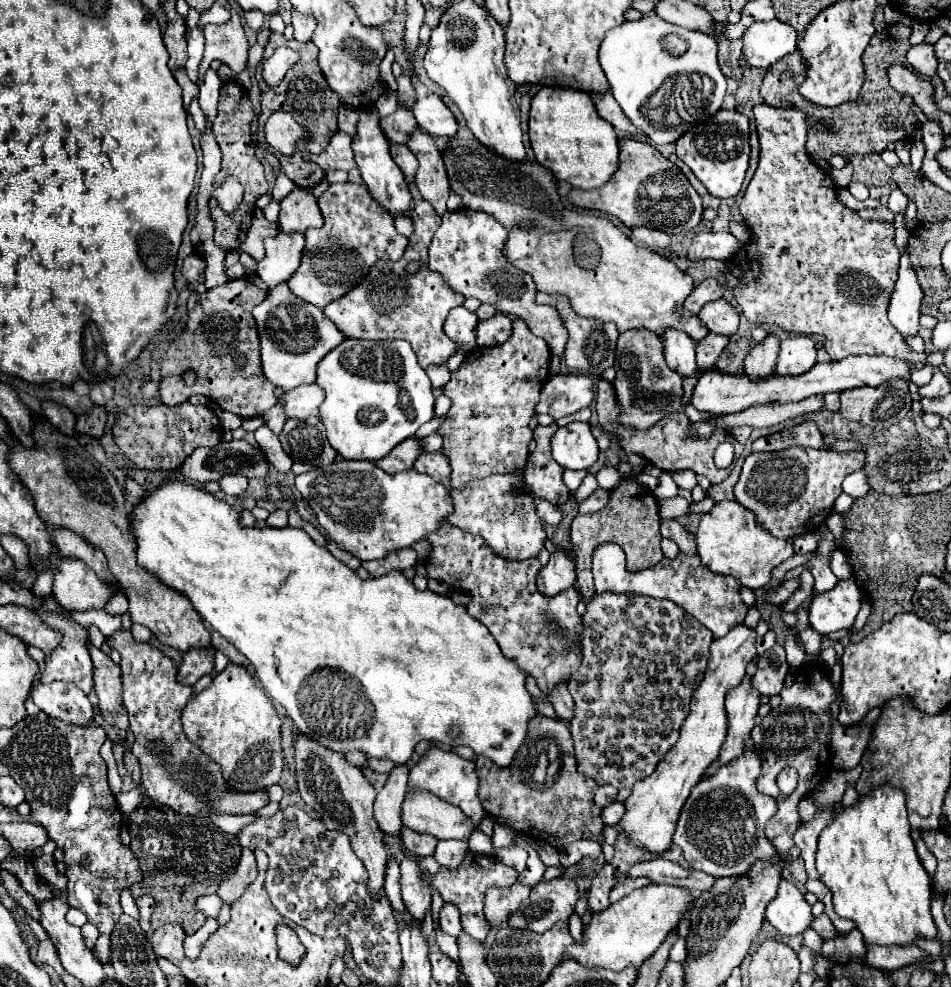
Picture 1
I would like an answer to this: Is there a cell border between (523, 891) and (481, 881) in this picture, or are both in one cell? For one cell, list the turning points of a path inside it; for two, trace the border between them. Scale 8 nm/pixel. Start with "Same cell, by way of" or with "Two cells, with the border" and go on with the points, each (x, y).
Two cells, with the border (491, 929), (489, 927), (488, 922), (486, 922), (483, 911), (486, 899), (486, 892), (493, 887), (510, 887), (517, 881)

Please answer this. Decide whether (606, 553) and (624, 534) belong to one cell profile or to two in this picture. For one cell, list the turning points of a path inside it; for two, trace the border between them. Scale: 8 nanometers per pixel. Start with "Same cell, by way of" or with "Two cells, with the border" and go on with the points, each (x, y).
Two cells, with the border (597, 593), (591, 569), (592, 554), (600, 544), (616, 543), (618, 548), (625, 552), (629, 571), (651, 568), (665, 557)

